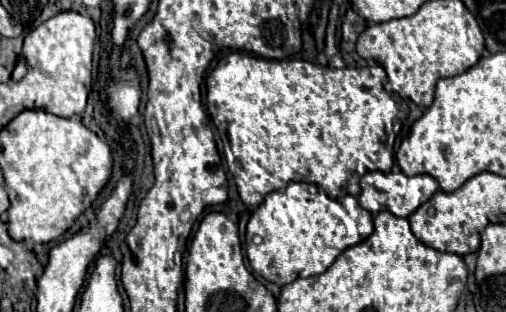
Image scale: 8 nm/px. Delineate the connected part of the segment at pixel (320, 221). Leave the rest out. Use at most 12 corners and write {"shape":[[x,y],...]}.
{"shape":[[269,193],[246,227],[255,273],[325,273],[373,233],[353,195]]}

